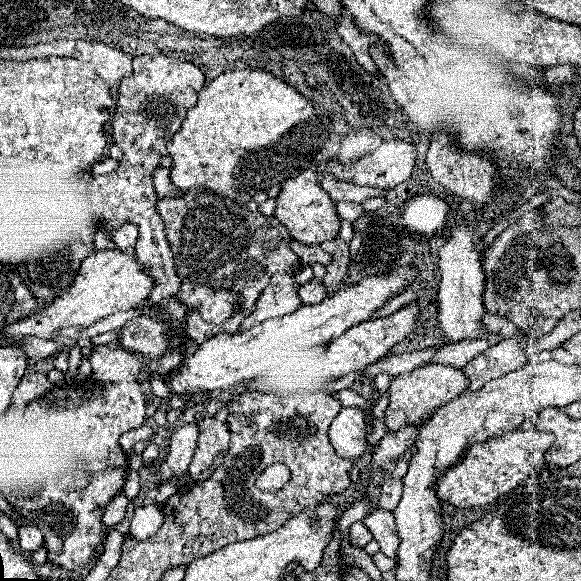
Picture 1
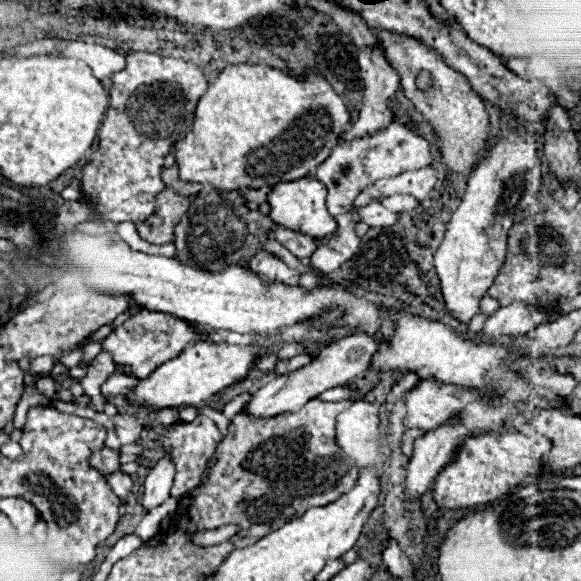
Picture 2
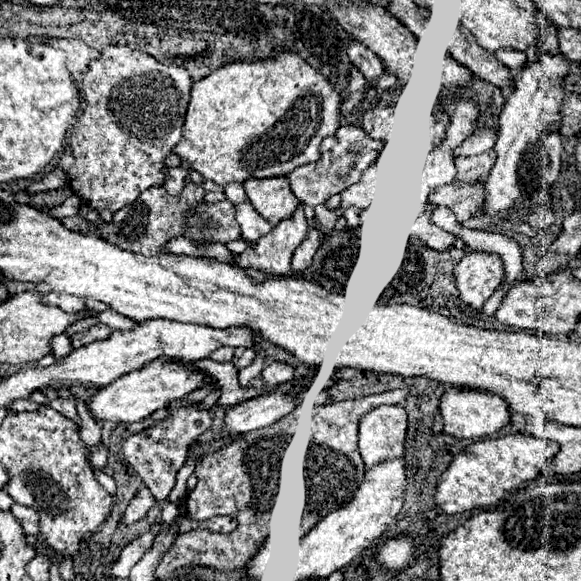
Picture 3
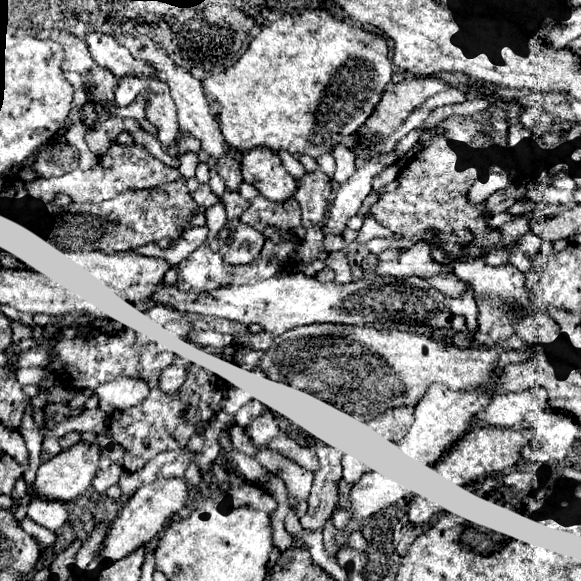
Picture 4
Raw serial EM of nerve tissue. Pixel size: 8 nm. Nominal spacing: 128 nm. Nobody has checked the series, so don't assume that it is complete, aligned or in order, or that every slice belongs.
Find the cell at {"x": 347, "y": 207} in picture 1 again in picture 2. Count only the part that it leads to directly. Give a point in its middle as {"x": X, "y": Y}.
{"x": 376, "y": 215}

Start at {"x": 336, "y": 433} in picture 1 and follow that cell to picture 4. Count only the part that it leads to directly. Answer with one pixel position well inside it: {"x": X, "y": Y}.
{"x": 391, "y": 425}

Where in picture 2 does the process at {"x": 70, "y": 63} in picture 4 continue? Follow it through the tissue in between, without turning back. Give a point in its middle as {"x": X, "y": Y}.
{"x": 104, "y": 61}

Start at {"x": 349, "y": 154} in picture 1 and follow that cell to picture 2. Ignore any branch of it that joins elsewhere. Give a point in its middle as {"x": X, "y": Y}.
{"x": 382, "y": 80}

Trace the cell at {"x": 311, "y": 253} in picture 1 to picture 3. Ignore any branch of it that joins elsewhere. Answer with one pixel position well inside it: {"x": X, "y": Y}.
{"x": 252, "y": 227}

